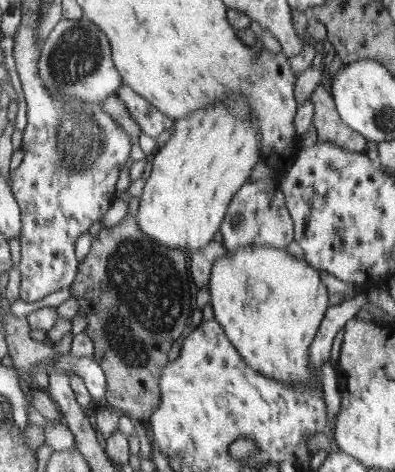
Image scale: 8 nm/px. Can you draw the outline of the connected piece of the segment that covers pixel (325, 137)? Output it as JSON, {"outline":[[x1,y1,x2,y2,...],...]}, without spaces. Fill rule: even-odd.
{"outline":[[322,79,321,85,310,96,315,107,312,123,316,128,318,140,335,143,347,152,365,153,364,142,369,141,364,141,363,136,354,132,342,118,339,118,340,114,335,112,334,98,331,98,331,94,323,88,323,82,325,82,325,79]]}

